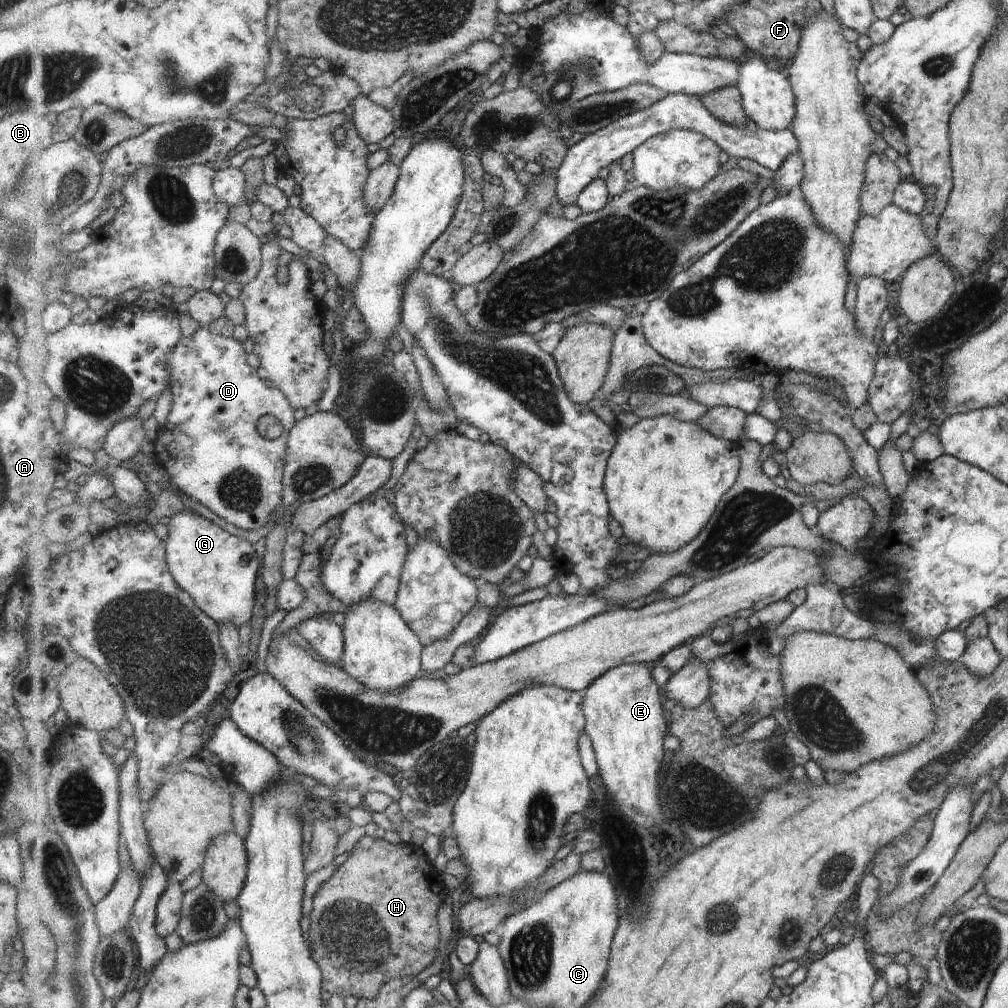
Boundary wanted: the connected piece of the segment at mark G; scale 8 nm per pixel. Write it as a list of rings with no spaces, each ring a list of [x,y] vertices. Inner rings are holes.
[[[189,509],[171,516],[167,529],[168,566],[179,586],[220,625],[249,624],[255,608],[257,576],[262,567],[262,559],[257,556],[253,544],[229,534]]]

